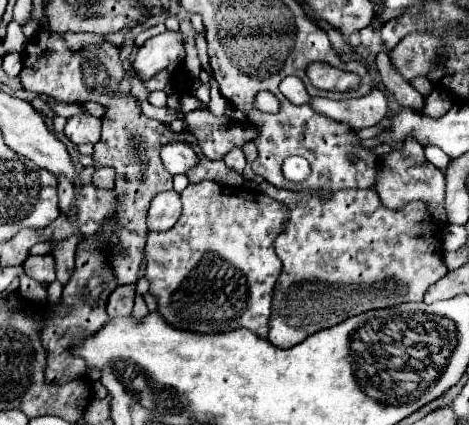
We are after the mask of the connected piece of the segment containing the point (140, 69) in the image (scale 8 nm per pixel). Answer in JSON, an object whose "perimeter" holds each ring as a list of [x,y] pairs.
{"perimeter":[[[165,30],[159,36],[149,38],[143,48],[137,52],[133,68],[139,80],[151,78],[155,72],[167,68],[169,64],[179,60],[179,54],[185,50],[185,40],[181,30]]]}

